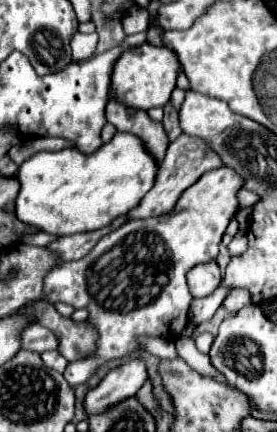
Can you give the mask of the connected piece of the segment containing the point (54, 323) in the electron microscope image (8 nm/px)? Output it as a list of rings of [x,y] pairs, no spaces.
[[[38,302],[34,306],[26,306],[20,310],[20,314],[34,314],[38,318],[38,324],[54,330],[54,334],[60,340],[60,354],[68,362],[76,362],[84,356],[92,356],[96,350],[96,336],[98,332],[94,330],[88,320],[84,322],[74,322],[70,318],[64,318],[56,312],[56,308],[50,302]]]

